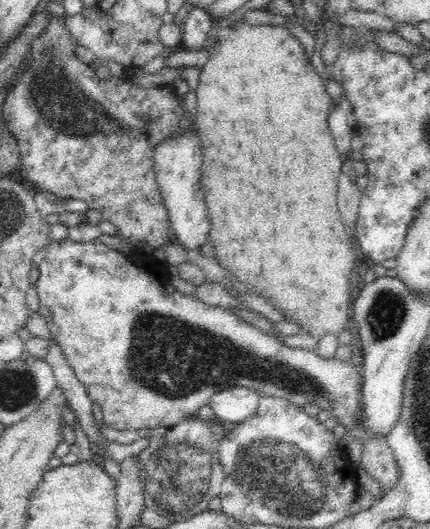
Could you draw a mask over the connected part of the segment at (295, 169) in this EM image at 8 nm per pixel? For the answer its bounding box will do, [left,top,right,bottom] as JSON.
[192,21,361,339]

